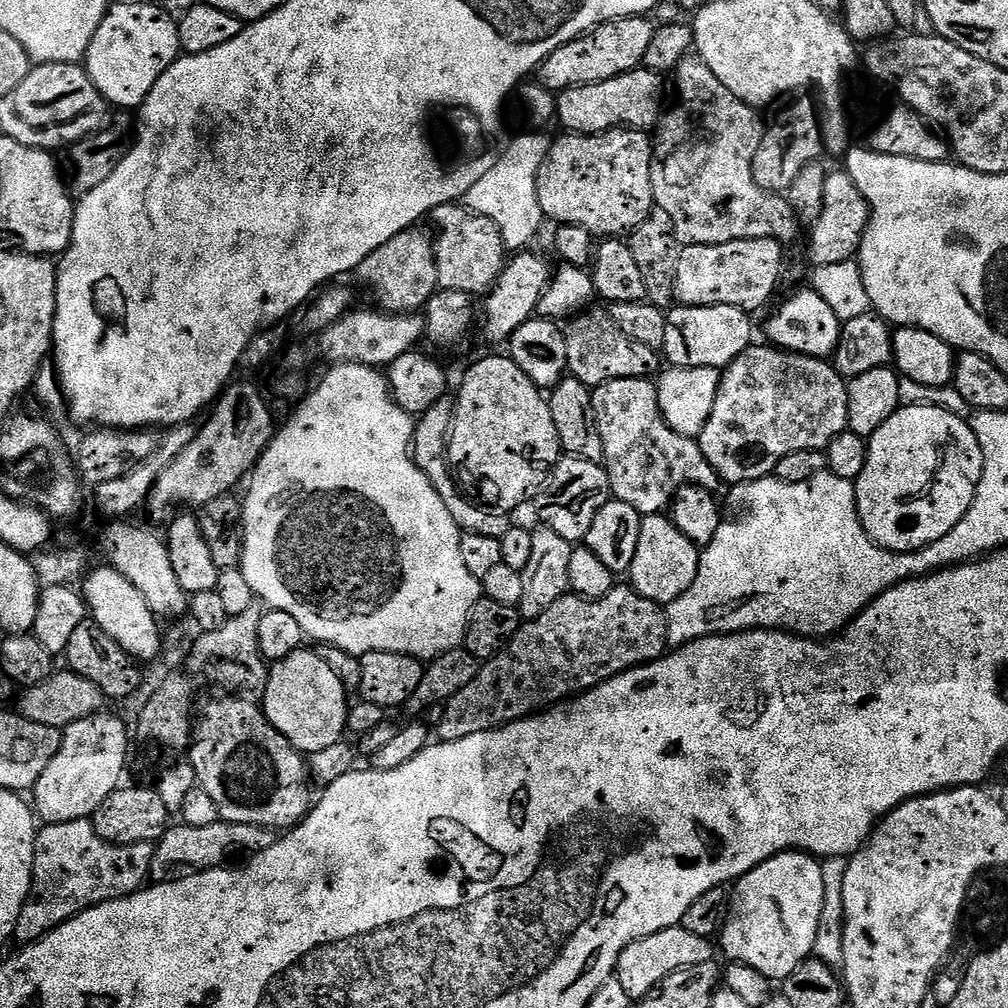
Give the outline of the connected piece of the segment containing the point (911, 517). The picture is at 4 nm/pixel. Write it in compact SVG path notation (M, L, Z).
M902 406L894 415L886 418L886 422L882 422L882 426L878 426L876 433L867 437L867 441L866 466L862 466L862 474L854 482L856 485L856 509L860 515L864 532L879 548L885 548L891 552L913 552L919 548L924 548L927 544L938 542L938 538L950 534L950 530L954 530L954 526L958 526L958 522L962 522L966 510L970 510L970 502L974 502L976 497L978 482L982 478L982 466L984 465L982 446L978 446L978 438L974 434L971 423L965 417L963 420L962 417L955 416L954 413L947 412L944 408L908 408L908 406Z

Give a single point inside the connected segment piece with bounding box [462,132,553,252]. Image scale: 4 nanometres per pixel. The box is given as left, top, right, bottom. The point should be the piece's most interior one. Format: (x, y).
(507, 194)

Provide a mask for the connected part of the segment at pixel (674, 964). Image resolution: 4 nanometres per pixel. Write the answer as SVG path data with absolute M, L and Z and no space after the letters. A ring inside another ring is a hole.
M681 926L658 930L658 934L635 940L630 946L626 946L626 950L622 950L616 963L614 979L622 982L622 990L626 990L633 1002L642 1000L670 974L686 966L702 966L702 962L713 959L712 948L714 952L711 939L690 934L690 931Z

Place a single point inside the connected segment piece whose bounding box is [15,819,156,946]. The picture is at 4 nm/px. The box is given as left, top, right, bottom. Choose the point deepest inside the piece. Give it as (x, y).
(74, 869)

